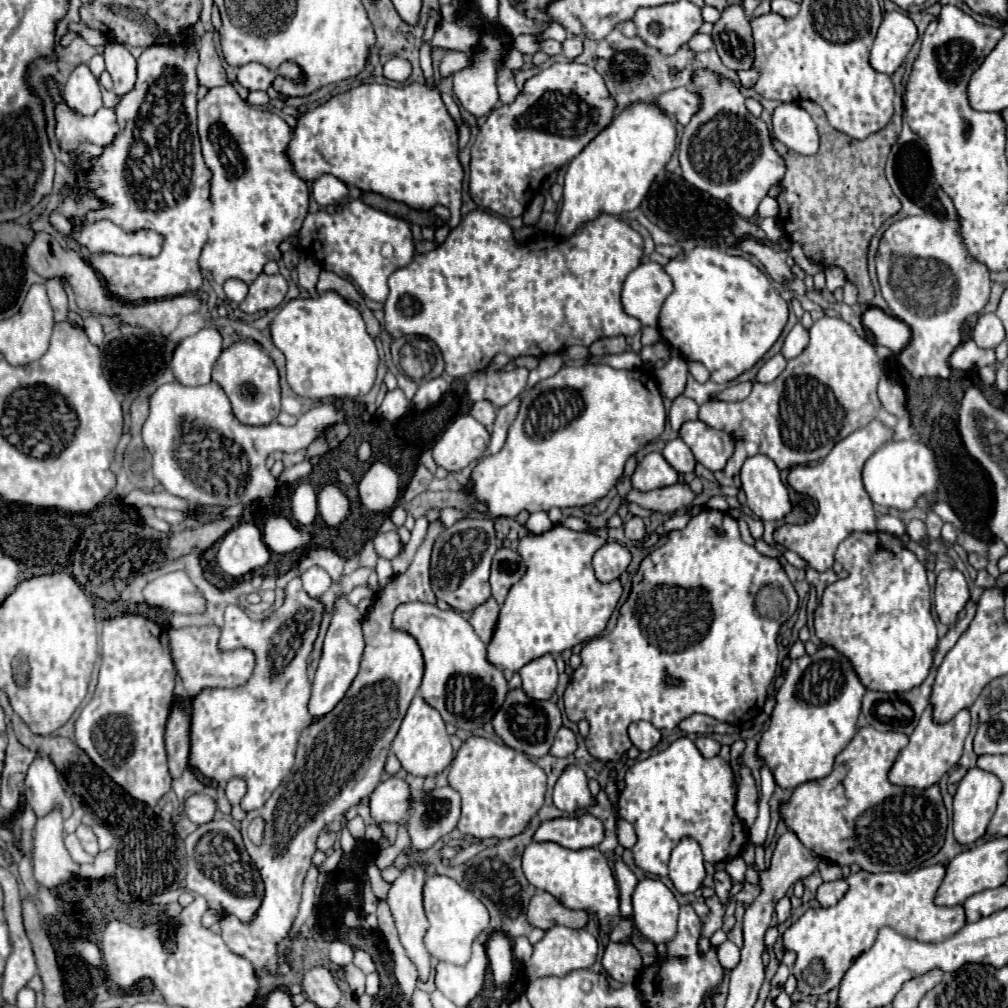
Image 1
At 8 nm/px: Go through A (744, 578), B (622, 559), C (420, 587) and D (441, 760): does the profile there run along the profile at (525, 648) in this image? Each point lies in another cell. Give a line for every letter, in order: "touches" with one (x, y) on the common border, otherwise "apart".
A: touches (592, 637)
B: touches (594, 571)
C: apart
D: apart

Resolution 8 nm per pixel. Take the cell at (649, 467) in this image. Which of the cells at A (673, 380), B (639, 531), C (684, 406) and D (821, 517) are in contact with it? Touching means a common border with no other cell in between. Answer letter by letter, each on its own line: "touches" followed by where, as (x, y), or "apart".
A: apart
B: apart
C: apart
D: apart

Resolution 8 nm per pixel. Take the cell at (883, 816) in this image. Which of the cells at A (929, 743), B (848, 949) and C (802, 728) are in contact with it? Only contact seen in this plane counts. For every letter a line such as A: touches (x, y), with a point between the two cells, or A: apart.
A: touches (900, 785)
B: touches (891, 871)
C: touches (833, 764)

